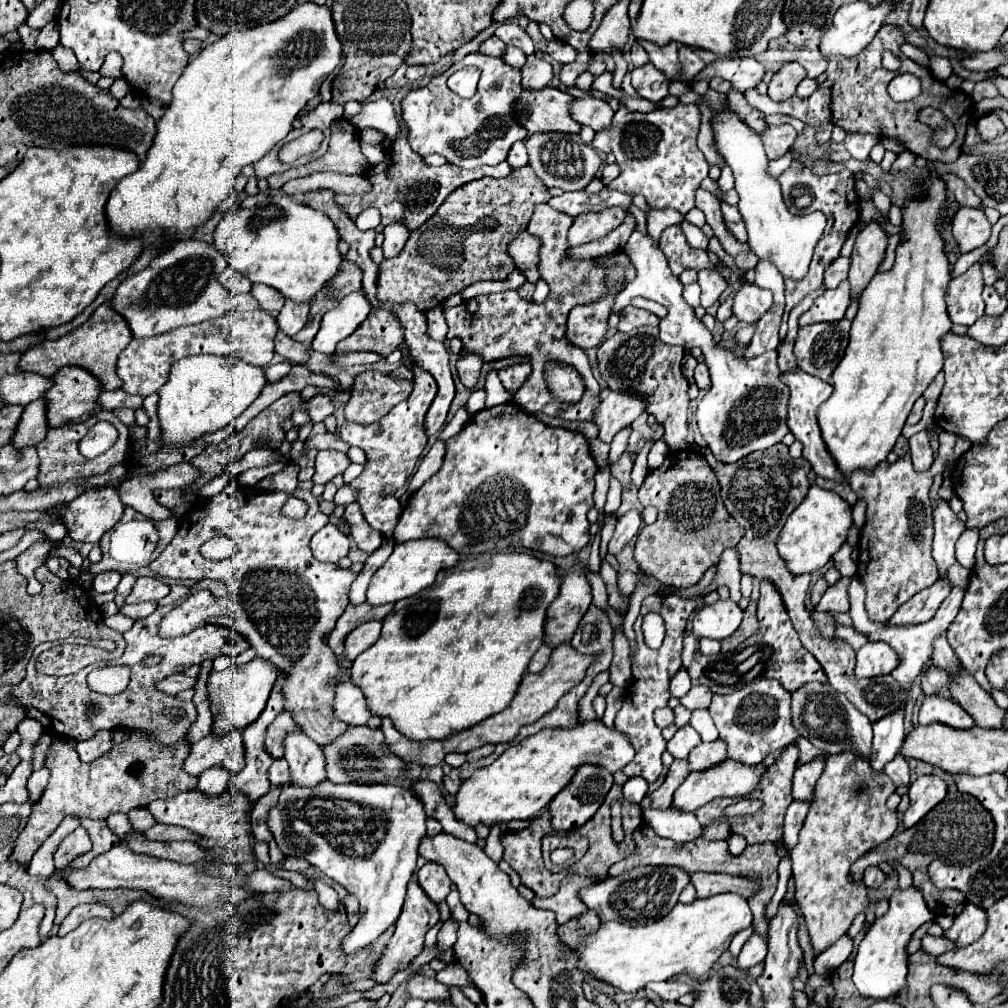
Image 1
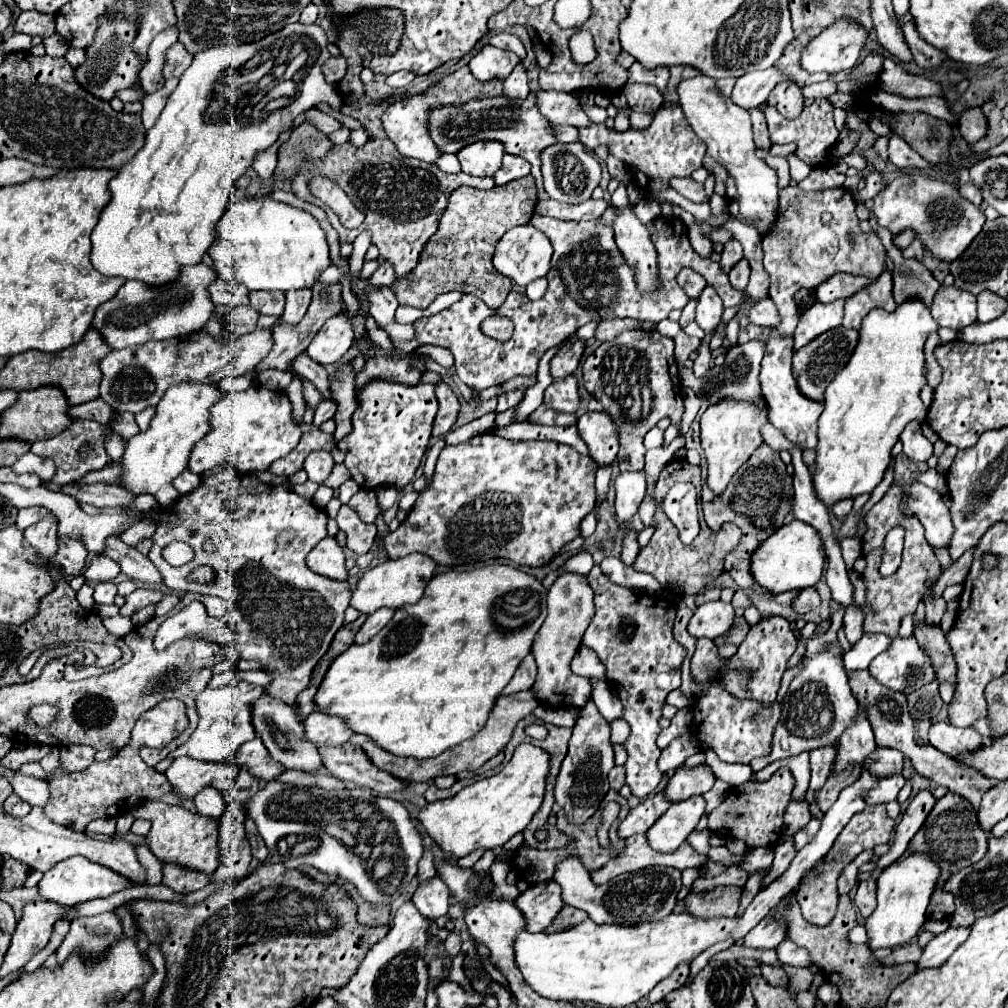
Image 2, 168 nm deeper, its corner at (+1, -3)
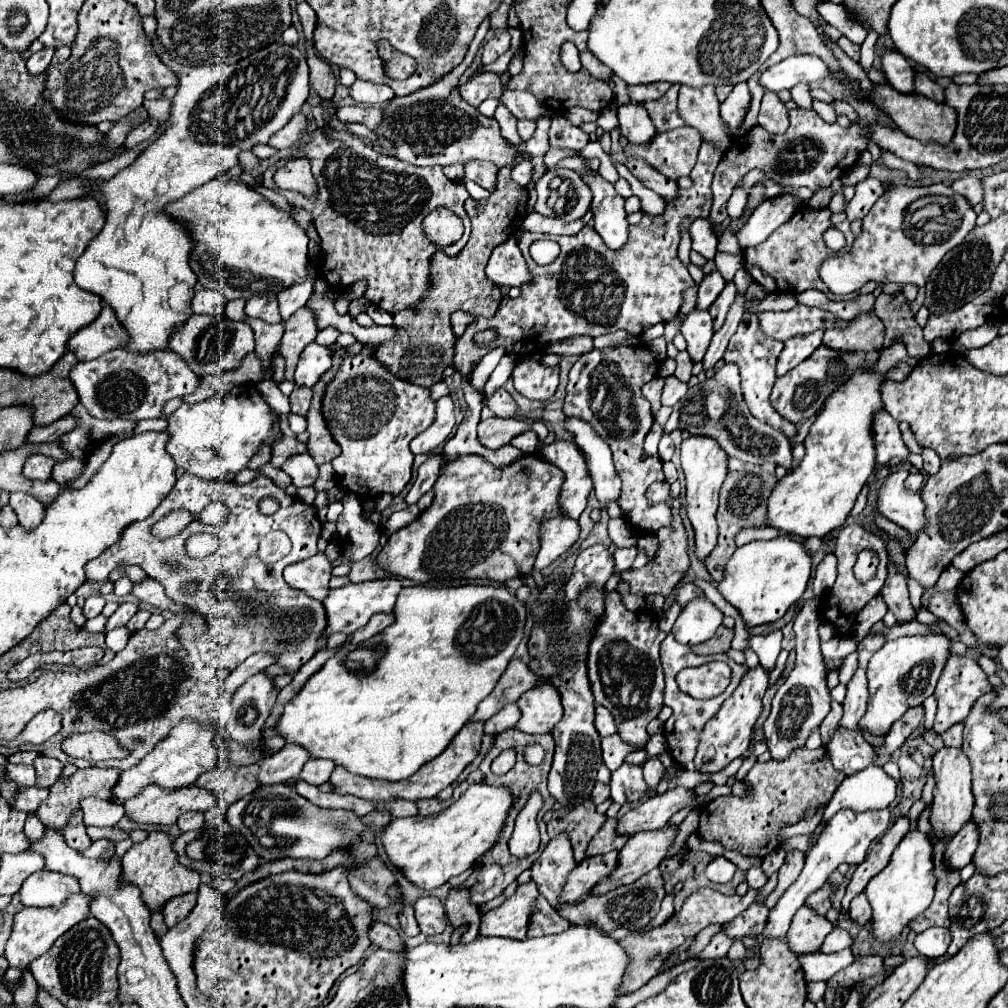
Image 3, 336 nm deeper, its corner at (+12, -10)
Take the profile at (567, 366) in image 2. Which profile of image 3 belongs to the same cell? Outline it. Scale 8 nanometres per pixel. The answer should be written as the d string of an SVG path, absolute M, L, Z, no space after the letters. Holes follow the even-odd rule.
M522 360L522 364L520 362L516 364L512 378L514 378L514 388L522 396L544 402L544 400L550 400L556 392L558 366L548 368L534 360Z

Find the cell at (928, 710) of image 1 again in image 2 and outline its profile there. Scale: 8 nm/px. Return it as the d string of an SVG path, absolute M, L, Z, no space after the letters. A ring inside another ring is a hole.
M937 721L929 729L929 743L945 755L959 759L959 753L979 749L983 739L975 727L957 727L951 721Z

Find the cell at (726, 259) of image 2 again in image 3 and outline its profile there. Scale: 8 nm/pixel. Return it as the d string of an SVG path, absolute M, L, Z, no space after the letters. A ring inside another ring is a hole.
M714 270L714 272L708 274L708 276L704 276L704 280L702 280L700 288L698 288L696 308L698 308L698 310L708 310L710 304L712 304L712 302L718 298L718 294L722 292L724 284L726 284L726 282L724 282L724 278L720 276L718 270Z

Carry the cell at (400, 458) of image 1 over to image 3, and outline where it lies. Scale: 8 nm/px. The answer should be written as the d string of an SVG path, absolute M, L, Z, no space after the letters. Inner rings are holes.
M362 348L362 352L356 356L350 356L346 352L342 356L336 376L328 382L322 396L322 416L332 438L342 448L342 454L332 460L332 466L340 476L342 486L350 492L358 492L360 498L376 498L378 494L386 492L398 496L412 476L414 454L410 452L410 442L434 422L434 414L436 402L430 398L428 388L396 378L390 370L386 370L384 364L372 358L372 350L368 348Z

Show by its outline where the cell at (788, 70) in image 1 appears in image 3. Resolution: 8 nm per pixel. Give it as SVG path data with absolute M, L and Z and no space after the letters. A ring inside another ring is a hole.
M766 92L762 98L760 114L758 114L758 124L766 128L772 134L782 134L788 128L788 110L786 106L778 100L774 92Z

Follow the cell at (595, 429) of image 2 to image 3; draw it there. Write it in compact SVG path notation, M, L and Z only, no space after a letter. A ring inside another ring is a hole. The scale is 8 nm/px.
M568 440L568 442L552 442L550 446L544 446L540 456L548 464L564 472L564 484L560 488L560 498L558 498L560 512L566 518L578 520L578 516L586 508L588 494L592 490L590 478L586 476L586 462L582 460L582 452L578 452L572 440Z

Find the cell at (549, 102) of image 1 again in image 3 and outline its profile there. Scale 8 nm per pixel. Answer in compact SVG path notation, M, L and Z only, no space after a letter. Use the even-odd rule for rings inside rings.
M486 17L480 24L474 39L470 43L466 60L456 68L454 78L442 78L440 84L432 84L430 88L422 88L408 96L394 96L388 106L382 110L382 124L376 134L390 140L394 144L394 158L416 164L416 166L448 166L456 162L470 160L488 160L498 166L506 166L518 154L516 148L506 146L502 140L498 122L494 118L482 116L476 108L466 104L460 96L460 76L464 74L476 56L479 46L490 29L490 18Z

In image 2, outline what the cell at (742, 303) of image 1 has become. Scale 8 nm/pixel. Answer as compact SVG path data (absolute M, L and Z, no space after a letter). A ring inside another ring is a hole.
M761 299L761 301L755 301L749 309L749 321L755 323L755 325L765 325L765 327L775 327L777 321L779 321L779 315L777 315L777 309L775 305L769 301L769 299Z

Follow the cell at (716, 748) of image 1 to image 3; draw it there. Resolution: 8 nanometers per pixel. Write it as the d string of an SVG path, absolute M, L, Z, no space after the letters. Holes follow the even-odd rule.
M674 788L674 790L668 790L666 794L648 798L638 808L632 808L618 820L616 834L634 836L638 832L658 830L672 818L672 814L690 806L694 798L696 796L686 788Z

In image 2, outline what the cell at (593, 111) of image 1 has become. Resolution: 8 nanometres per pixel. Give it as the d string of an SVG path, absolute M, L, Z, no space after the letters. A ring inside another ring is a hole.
M537 91L537 105L553 125L573 125L573 127L591 125L591 119L581 109L579 99L573 97L571 93Z

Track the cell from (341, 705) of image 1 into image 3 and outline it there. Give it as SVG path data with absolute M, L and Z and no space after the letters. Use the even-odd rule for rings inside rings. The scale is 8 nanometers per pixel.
M286 744L282 752L262 760L258 782L260 786L270 786L270 784L284 784L290 778L298 778L302 766L308 760L310 756L306 756L304 748L298 748L296 744Z

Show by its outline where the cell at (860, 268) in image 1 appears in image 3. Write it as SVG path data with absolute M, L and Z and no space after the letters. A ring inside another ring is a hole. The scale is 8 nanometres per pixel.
M858 316L850 322L850 328L842 332L824 332L822 344L840 352L874 352L880 350L884 342L884 324L874 316Z

